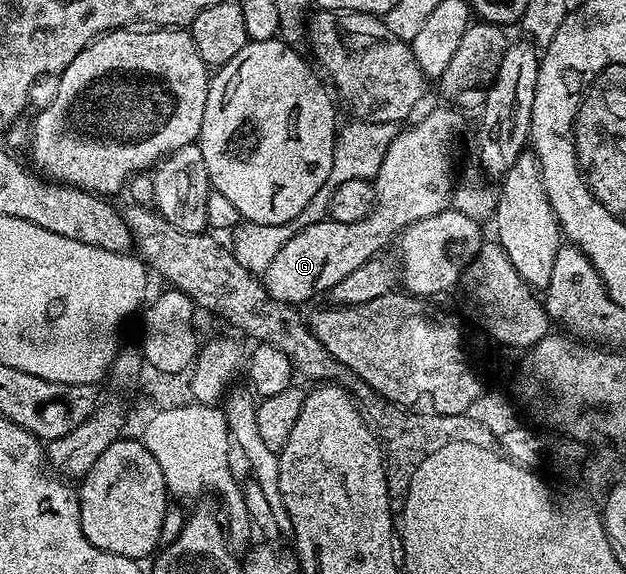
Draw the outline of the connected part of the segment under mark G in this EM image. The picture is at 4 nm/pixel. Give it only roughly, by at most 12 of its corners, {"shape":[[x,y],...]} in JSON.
{"shape":[[462,110],[393,133],[359,223],[319,221],[263,274],[301,307],[444,211]]}

